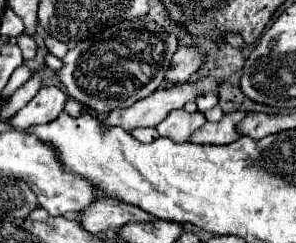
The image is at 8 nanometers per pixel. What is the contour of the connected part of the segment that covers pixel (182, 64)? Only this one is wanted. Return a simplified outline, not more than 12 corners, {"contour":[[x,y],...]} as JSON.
{"contour":[[181,46],[167,82],[187,82],[205,60],[197,46]]}

